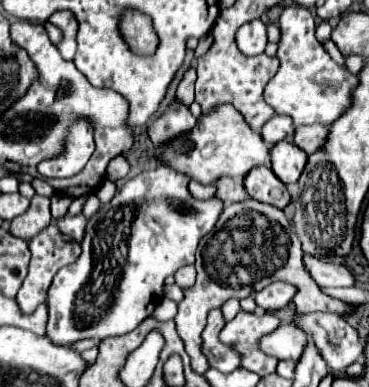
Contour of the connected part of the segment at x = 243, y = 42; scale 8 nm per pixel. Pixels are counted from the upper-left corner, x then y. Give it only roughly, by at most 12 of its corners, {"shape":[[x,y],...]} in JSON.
{"shape":[[247,22],[237,32],[237,46],[247,56],[265,52],[267,26]]}

